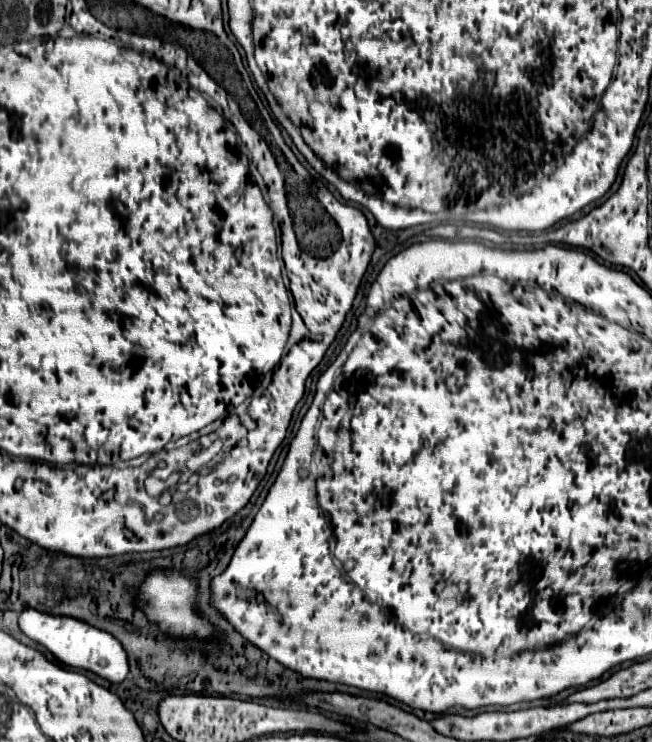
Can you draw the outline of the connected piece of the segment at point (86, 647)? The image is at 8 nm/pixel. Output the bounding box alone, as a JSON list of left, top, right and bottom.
[19,608,129,682]

